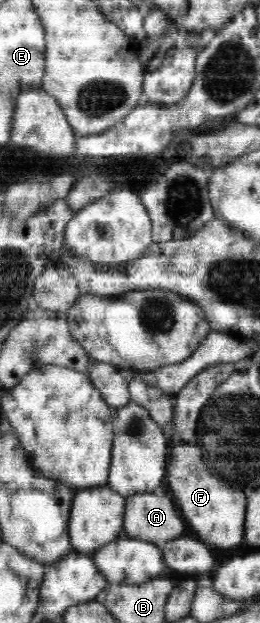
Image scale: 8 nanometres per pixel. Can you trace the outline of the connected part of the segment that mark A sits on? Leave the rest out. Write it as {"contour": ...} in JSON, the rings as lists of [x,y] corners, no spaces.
{"contour":[[[163,484],[153,492],[143,492],[126,497],[123,536],[143,539],[145,542],[163,544],[181,536],[185,532],[186,521],[175,506],[167,487]]]}

